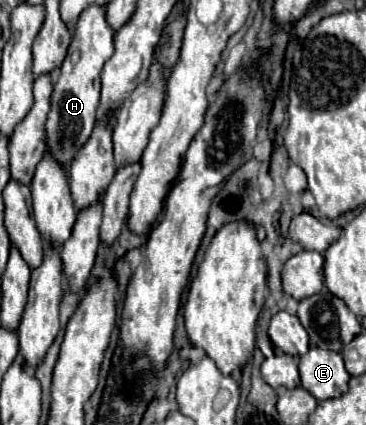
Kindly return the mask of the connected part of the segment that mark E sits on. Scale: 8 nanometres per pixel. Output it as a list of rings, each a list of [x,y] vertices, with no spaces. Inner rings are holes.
[[[310,348],[300,358],[300,378],[302,386],[316,400],[330,400],[346,394],[350,374],[344,368],[340,352]]]

